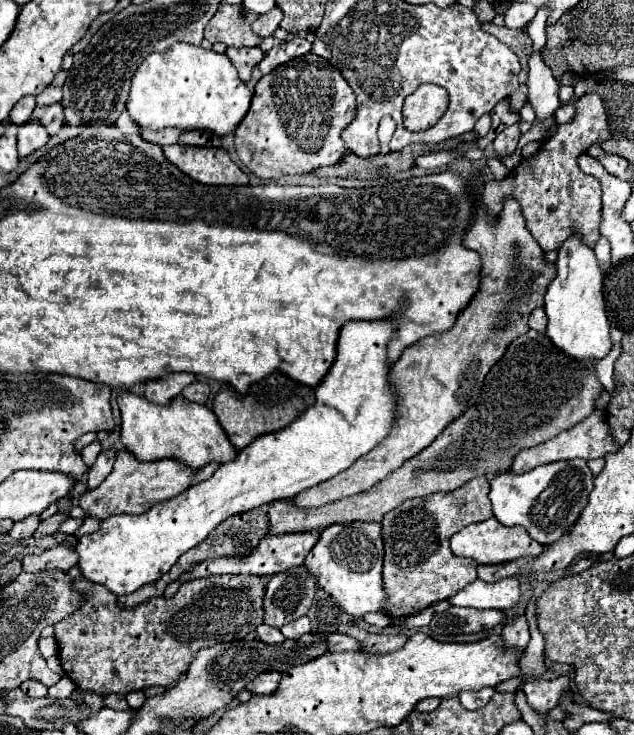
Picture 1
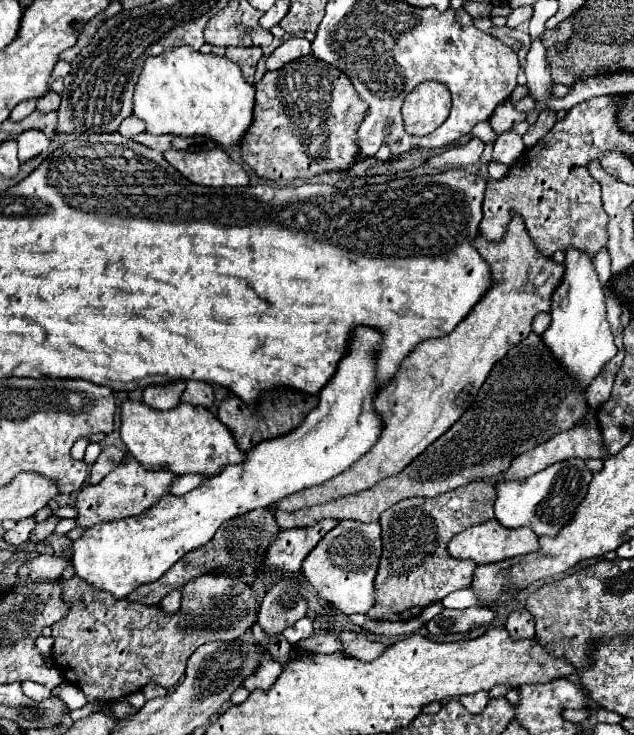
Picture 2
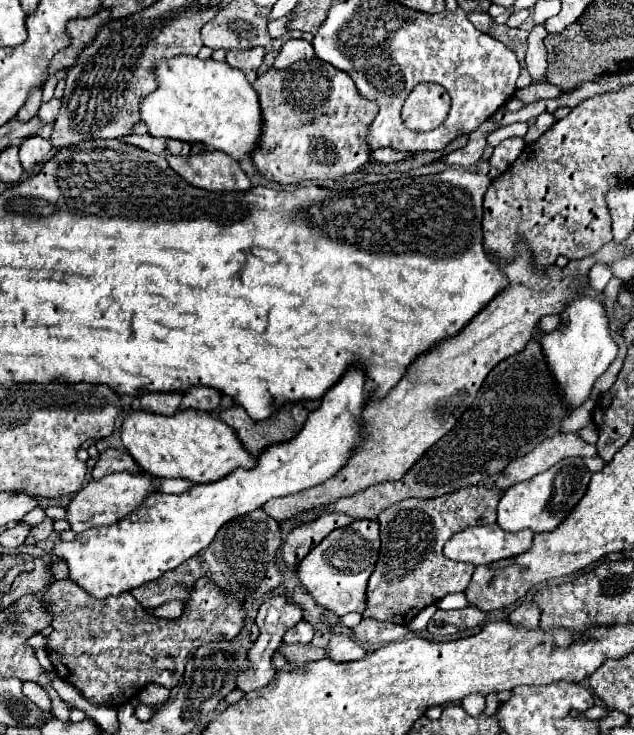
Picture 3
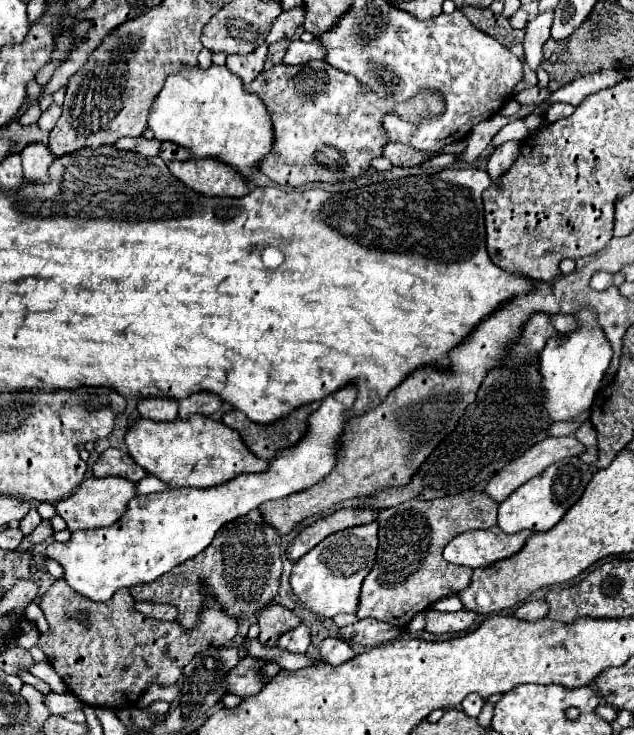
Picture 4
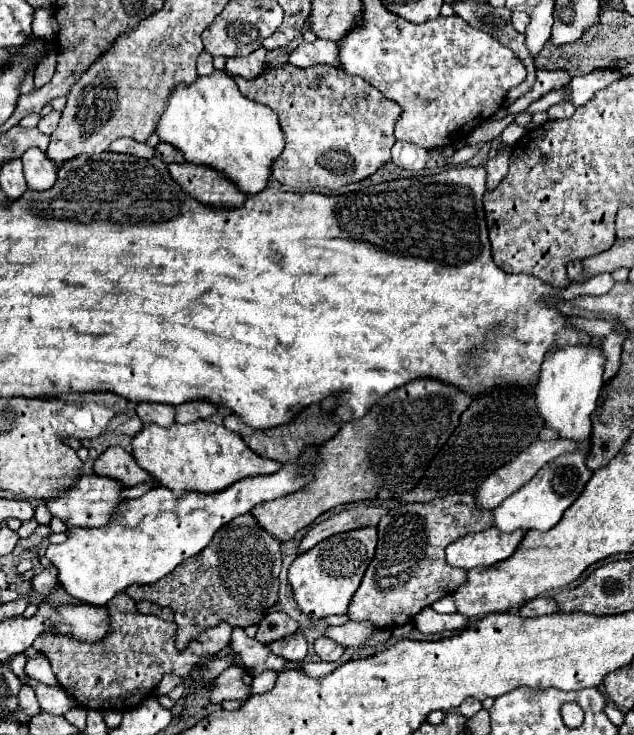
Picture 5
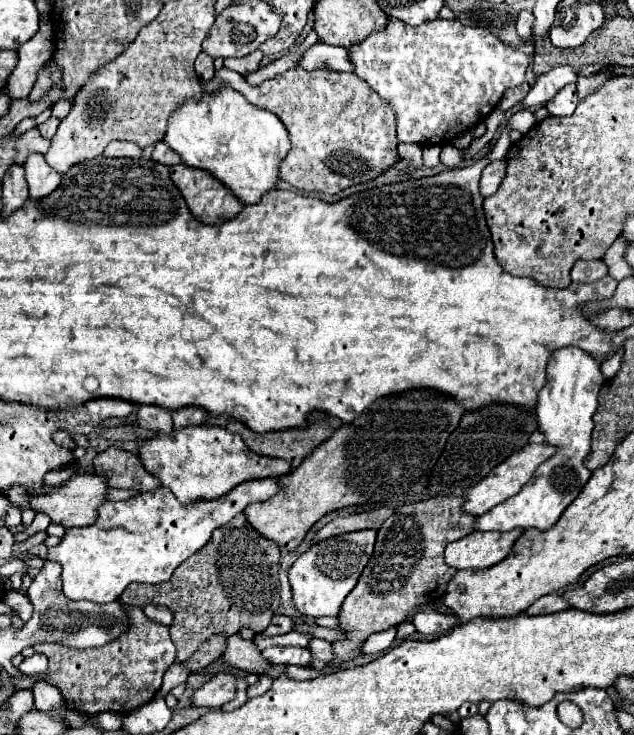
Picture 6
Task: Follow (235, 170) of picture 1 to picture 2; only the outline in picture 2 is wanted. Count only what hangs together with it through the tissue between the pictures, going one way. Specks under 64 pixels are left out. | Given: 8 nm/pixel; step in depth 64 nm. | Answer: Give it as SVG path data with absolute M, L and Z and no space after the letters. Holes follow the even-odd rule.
M222 148L204 152L166 150L164 158L190 182L210 188L248 186L248 174Z

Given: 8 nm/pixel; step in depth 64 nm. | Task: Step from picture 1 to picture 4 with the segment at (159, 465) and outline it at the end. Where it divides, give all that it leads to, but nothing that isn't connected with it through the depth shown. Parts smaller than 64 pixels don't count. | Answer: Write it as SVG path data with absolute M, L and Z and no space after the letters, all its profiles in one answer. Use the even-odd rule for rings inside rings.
M86 478L84 484L80 484L80 488L76 488L76 492L60 502L54 504L56 512L60 518L64 518L64 522L68 524L68 530L86 530L86 528L102 528L102 526L112 526L126 510L128 500L132 500L136 496L134 492L136 484L128 482L124 478Z

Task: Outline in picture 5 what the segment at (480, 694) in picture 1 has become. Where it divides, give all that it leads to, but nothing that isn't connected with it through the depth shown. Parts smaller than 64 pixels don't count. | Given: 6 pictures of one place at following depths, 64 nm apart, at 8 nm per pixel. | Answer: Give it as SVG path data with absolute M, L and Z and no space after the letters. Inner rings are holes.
M468 698L468 700L464 700L462 704L460 704L460 708L458 708L458 712L462 714L462 716L466 716L466 718L472 718L478 710L482 708L482 704L478 702L478 700L474 700L474 698Z

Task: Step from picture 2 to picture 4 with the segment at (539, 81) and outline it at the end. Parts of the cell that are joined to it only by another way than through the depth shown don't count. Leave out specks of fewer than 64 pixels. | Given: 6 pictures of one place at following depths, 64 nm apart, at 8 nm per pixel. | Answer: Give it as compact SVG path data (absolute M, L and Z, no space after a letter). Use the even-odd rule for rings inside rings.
M540 12L526 24L526 38L524 38L524 52L526 62L530 68L538 70L542 62L542 46L550 38L550 26L552 26L552 12Z

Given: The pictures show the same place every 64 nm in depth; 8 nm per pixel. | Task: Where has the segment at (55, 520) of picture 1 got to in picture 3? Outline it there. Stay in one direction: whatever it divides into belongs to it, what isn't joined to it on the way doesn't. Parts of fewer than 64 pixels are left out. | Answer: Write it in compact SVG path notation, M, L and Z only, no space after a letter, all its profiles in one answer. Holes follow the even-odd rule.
M44 518L42 524L38 524L38 526L34 526L34 528L30 530L30 540L32 540L32 542L46 540L46 538L50 536L50 532L52 532L52 520L50 520L50 518Z

